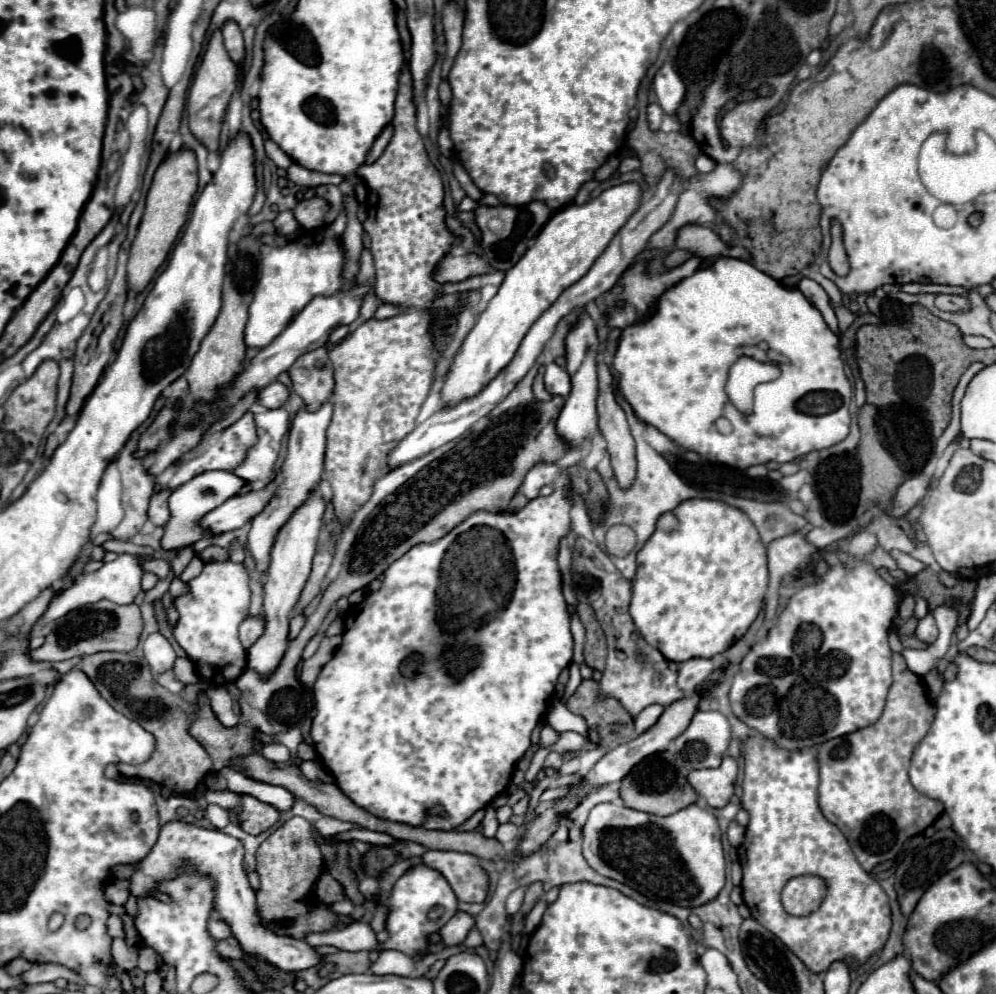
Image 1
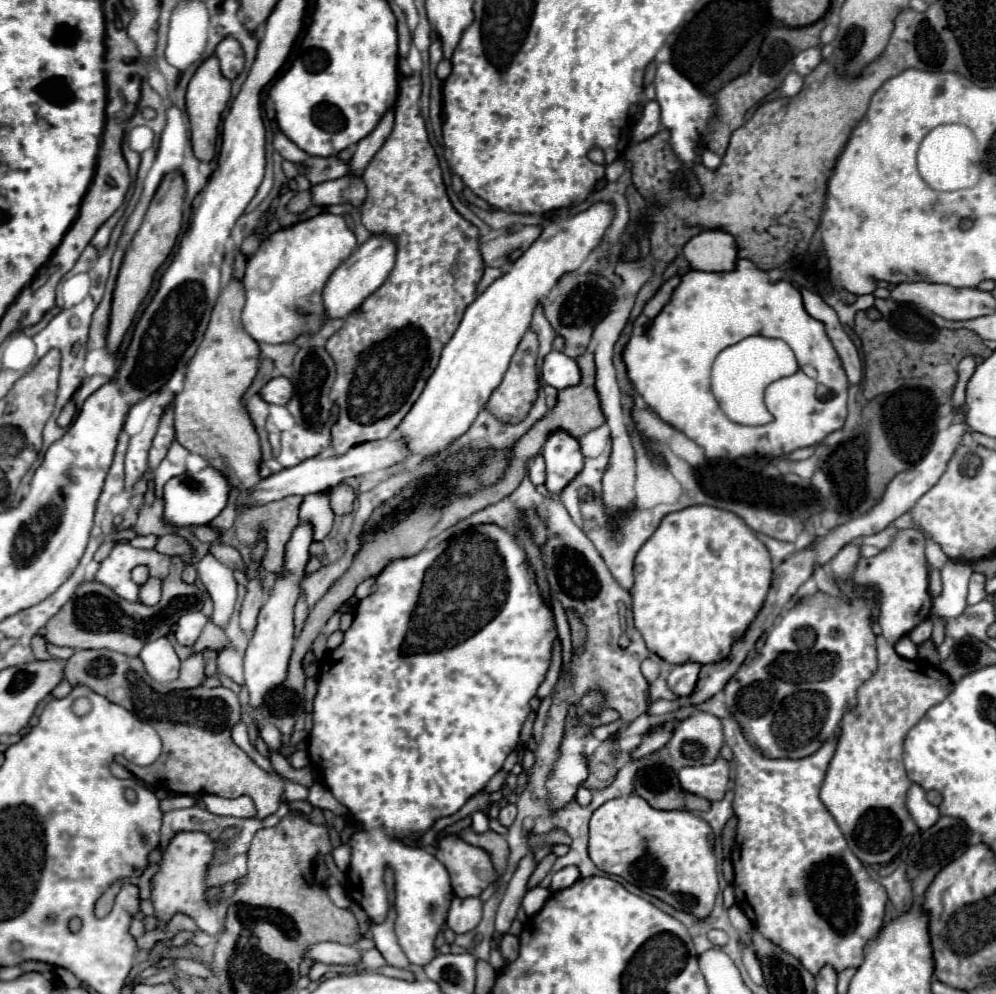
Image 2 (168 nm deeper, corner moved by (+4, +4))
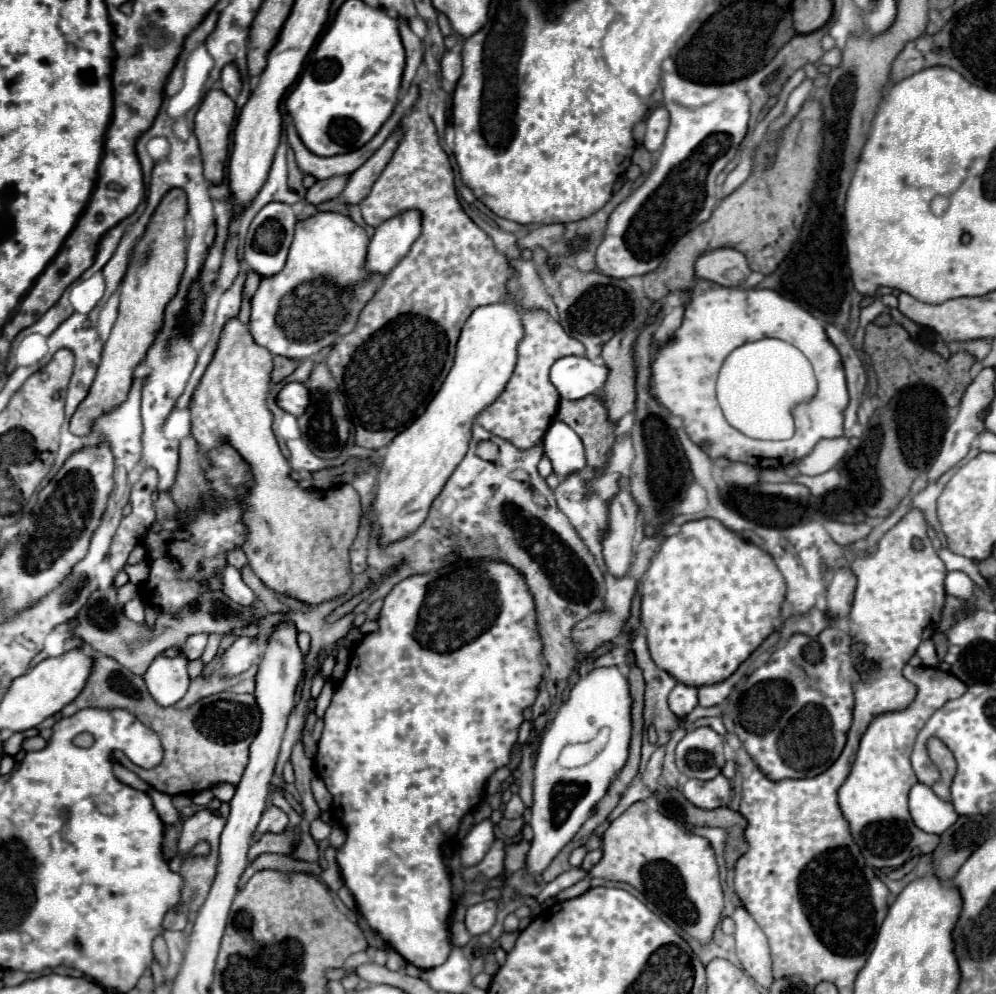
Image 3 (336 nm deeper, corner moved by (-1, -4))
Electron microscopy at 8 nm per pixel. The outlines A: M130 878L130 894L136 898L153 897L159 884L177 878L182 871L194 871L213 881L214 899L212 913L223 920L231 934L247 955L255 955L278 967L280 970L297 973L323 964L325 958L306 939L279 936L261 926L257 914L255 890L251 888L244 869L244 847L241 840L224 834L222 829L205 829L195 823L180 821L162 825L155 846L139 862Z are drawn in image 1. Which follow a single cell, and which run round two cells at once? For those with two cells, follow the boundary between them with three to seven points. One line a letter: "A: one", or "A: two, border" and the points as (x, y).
A: one

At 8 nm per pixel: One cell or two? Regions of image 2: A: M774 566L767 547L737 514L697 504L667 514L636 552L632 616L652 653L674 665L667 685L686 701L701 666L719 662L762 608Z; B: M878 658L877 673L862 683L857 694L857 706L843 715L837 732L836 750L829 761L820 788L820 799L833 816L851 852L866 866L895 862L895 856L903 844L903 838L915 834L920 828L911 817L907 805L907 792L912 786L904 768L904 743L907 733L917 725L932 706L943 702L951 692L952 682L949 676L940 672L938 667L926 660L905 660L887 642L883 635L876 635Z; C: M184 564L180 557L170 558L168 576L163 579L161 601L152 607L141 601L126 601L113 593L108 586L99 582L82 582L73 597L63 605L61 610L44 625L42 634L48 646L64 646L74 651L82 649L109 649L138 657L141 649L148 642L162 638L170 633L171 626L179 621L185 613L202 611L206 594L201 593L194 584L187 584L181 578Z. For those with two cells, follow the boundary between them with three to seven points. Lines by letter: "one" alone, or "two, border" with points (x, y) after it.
A: two, border (702, 664), (696, 661), (683, 661), (674, 665)
B: one
C: one

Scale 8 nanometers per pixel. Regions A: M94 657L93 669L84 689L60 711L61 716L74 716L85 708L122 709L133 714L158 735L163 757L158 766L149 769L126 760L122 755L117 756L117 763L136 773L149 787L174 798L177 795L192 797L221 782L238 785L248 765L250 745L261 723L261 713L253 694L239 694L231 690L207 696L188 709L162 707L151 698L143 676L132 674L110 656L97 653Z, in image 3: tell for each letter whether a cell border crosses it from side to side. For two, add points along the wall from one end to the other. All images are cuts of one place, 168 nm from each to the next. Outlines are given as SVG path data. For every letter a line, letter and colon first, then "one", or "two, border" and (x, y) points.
A: one

